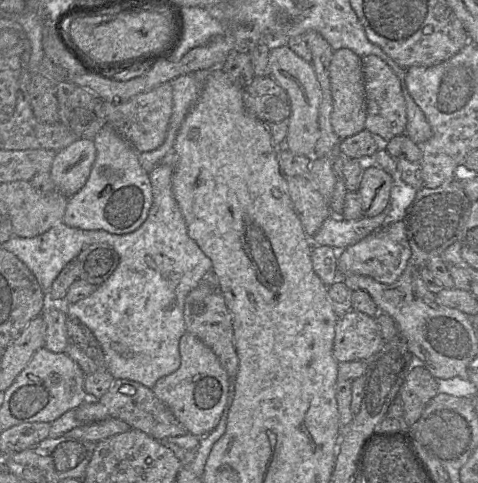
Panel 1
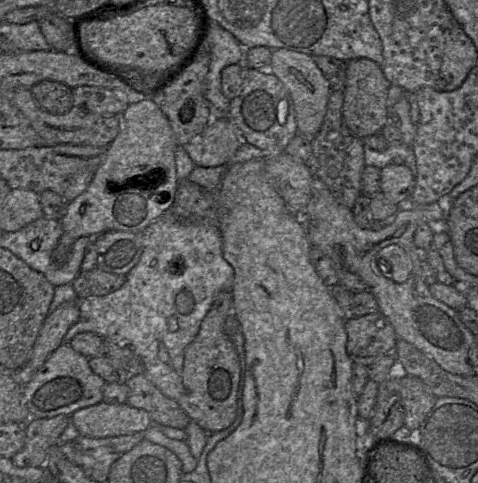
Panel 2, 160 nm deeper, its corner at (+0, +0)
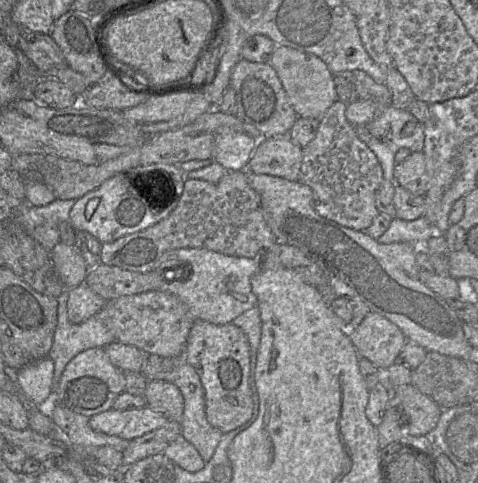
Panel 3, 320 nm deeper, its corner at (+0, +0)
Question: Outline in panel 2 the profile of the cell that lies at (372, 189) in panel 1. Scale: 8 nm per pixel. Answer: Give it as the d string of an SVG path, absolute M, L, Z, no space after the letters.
M390 163L381 168L380 191L390 202L399 206L411 204L414 185L415 177L404 163Z

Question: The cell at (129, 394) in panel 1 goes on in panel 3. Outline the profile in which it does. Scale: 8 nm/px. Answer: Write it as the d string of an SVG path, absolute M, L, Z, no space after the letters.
M150 380L143 397L146 406L164 413L168 420L181 423L184 400L181 391L174 383Z

